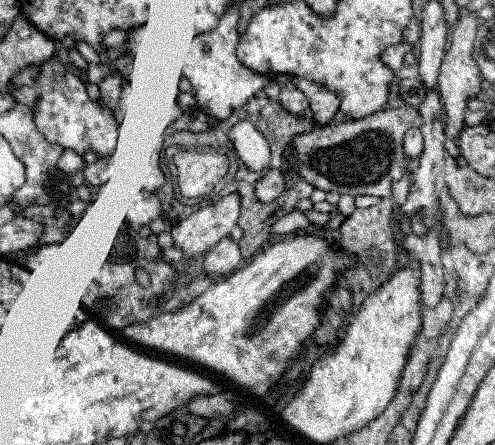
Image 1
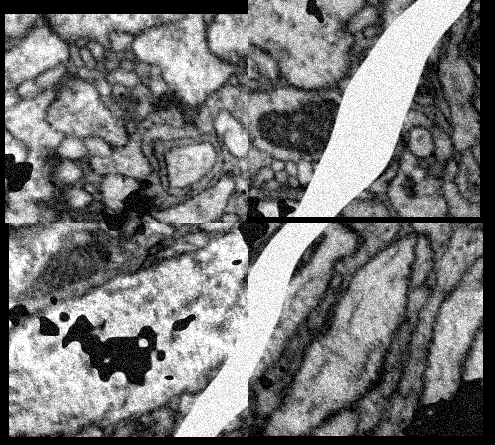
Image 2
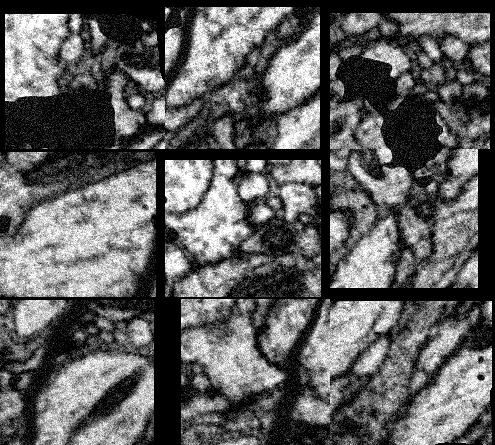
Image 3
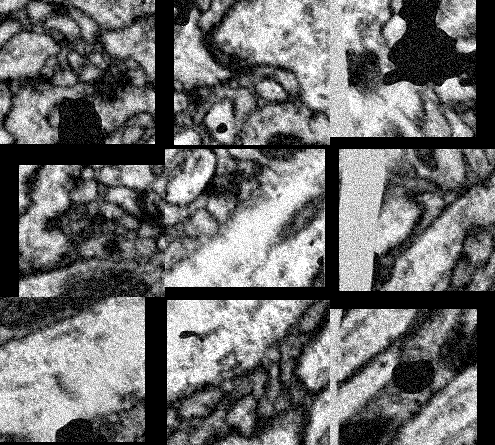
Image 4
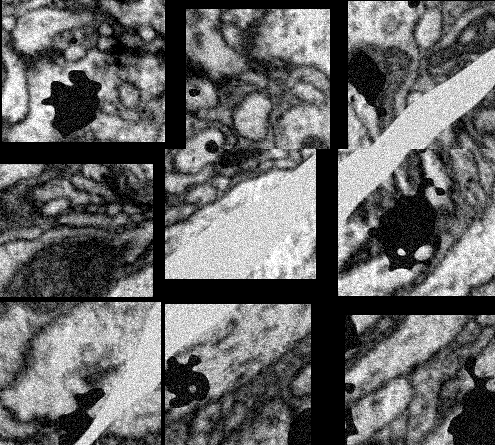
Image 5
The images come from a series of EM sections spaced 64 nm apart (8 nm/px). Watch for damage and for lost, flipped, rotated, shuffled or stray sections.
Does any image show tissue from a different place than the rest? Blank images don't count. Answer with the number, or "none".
none

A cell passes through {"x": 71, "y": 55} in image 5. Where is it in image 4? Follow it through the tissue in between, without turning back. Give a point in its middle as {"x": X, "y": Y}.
{"x": 66, "y": 78}

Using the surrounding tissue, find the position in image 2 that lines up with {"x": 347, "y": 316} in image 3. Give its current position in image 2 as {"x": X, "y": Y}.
{"x": 357, "y": 312}

